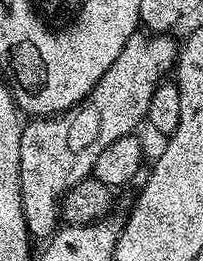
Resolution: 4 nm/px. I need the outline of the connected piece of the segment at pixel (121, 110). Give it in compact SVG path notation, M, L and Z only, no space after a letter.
M135 35L123 47L123 51L119 51L119 59L115 59L115 63L111 63L111 67L107 67L107 71L103 75L103 79L99 79L99 83L95 83L95 87L90 91L88 97L79 105L72 105L71 108L66 109L64 113L58 113L52 117L39 117L30 120L24 126L22 131L22 142L19 145L19 167L21 168L21 193L22 193L22 206L25 208L26 226L29 228L30 234L34 238L43 237L49 239L53 236L55 230L59 225L59 218L61 217L61 199L67 191L71 191L71 187L75 187L80 181L90 176L95 167L95 159L99 155L103 155L103 151L107 151L107 147L111 147L111 143L115 143L115 139L123 139L130 136L134 132L133 129L137 124L144 122L148 115L148 108L151 104L151 97L155 93L157 86L166 80L167 75L165 72L174 68L175 62L179 56L179 45L172 36L169 35Z

